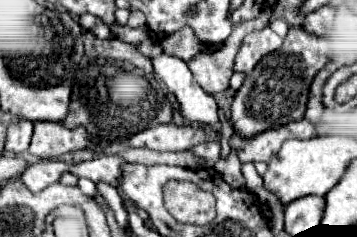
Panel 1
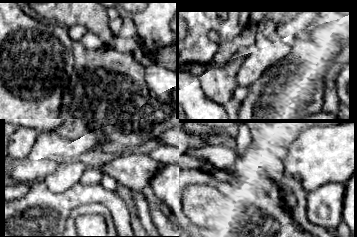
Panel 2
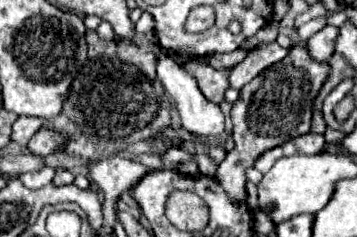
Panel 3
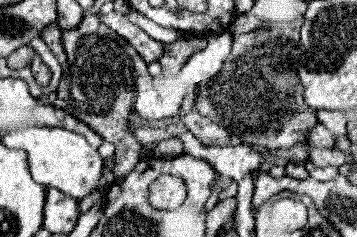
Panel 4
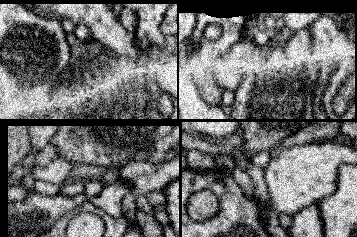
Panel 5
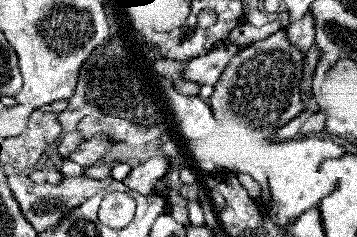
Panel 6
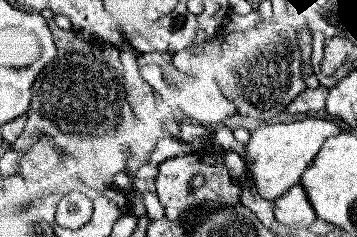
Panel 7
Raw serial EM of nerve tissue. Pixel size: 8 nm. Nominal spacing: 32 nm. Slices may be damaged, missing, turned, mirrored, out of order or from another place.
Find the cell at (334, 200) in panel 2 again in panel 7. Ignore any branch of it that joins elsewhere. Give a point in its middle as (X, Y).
(293, 210)

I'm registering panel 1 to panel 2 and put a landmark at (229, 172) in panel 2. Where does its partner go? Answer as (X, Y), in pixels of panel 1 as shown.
(212, 169)

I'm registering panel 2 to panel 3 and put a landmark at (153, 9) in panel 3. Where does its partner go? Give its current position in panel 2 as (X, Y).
(135, 15)

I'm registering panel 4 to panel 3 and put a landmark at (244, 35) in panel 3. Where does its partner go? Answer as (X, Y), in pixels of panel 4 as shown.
(145, 7)

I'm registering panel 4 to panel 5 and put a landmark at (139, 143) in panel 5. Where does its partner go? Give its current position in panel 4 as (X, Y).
(234, 126)

